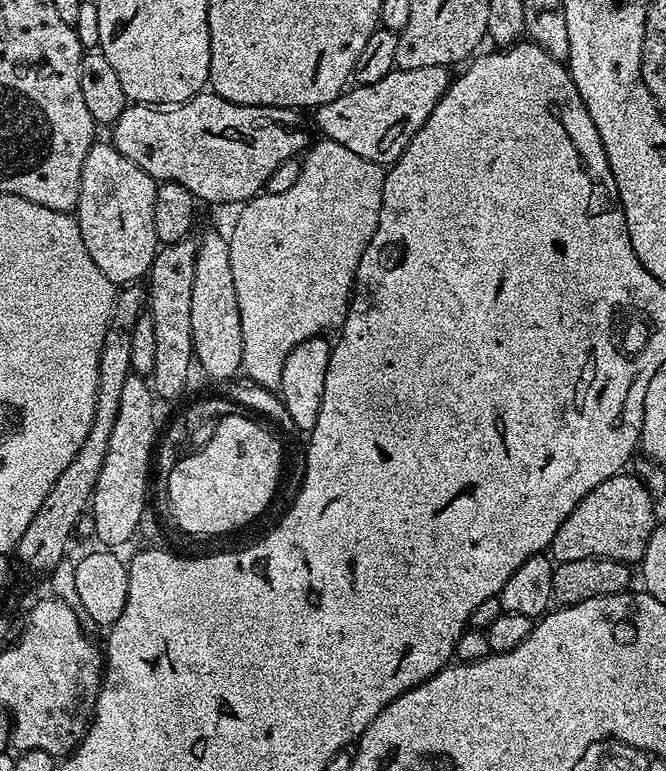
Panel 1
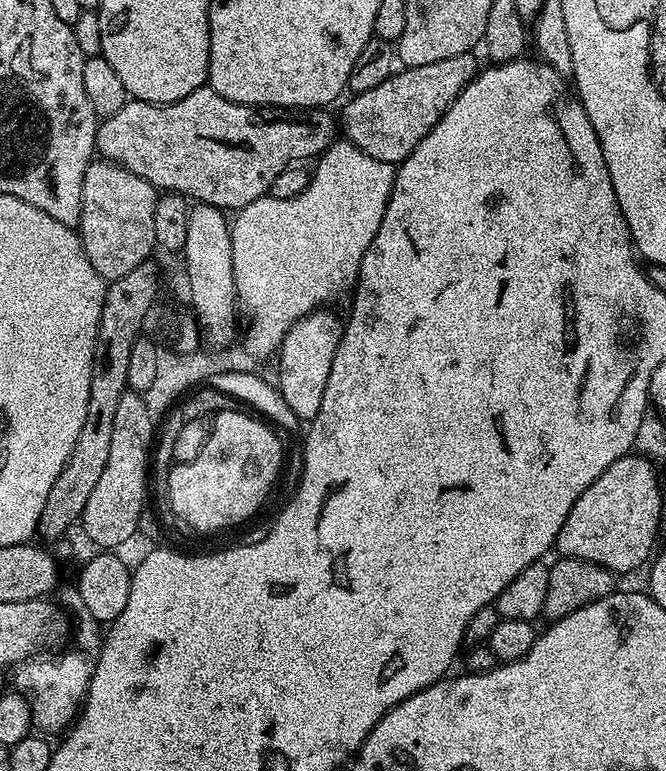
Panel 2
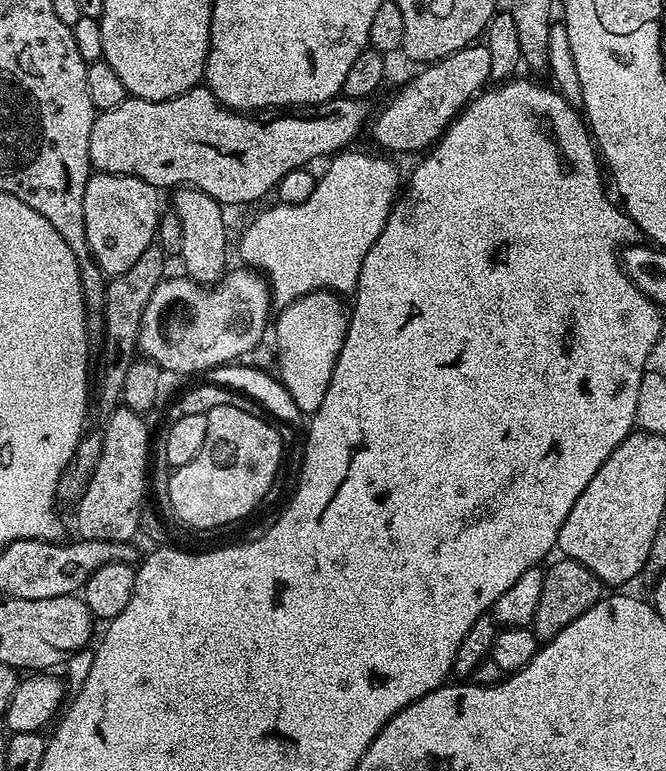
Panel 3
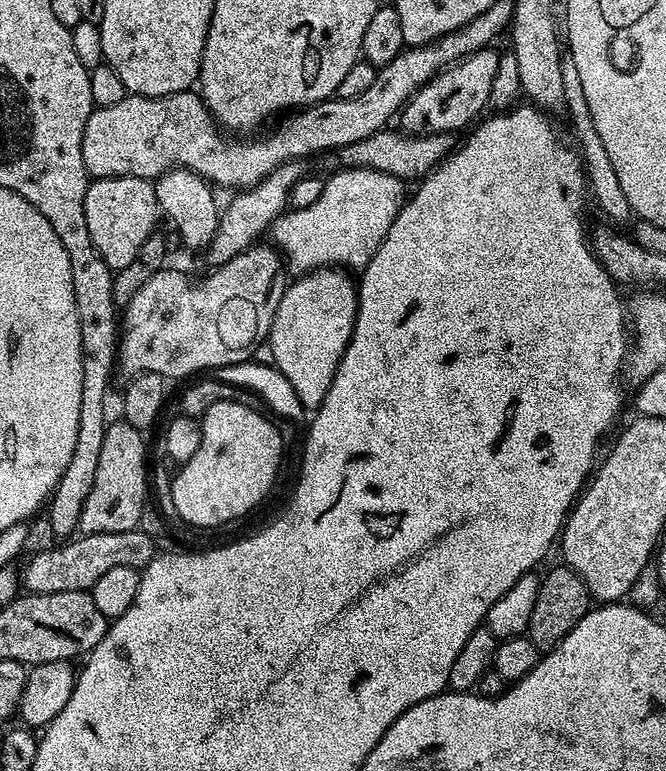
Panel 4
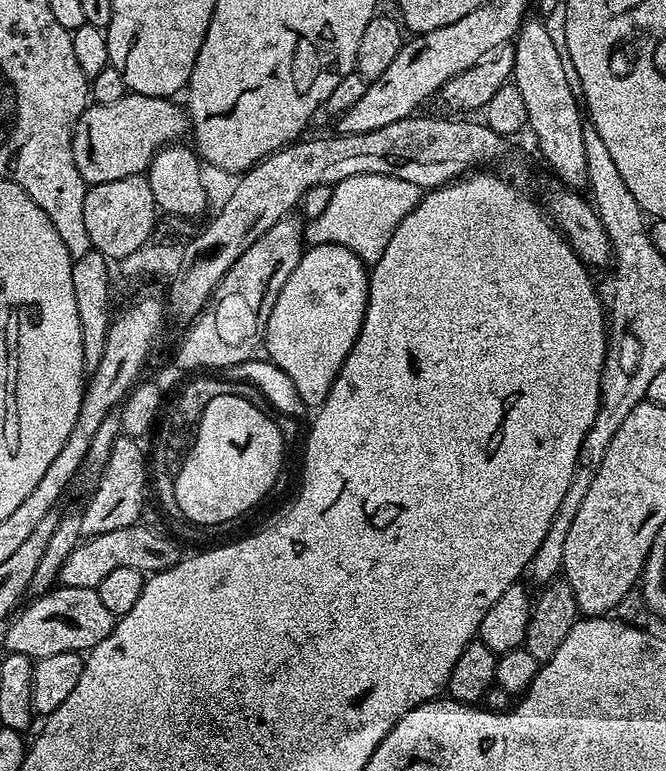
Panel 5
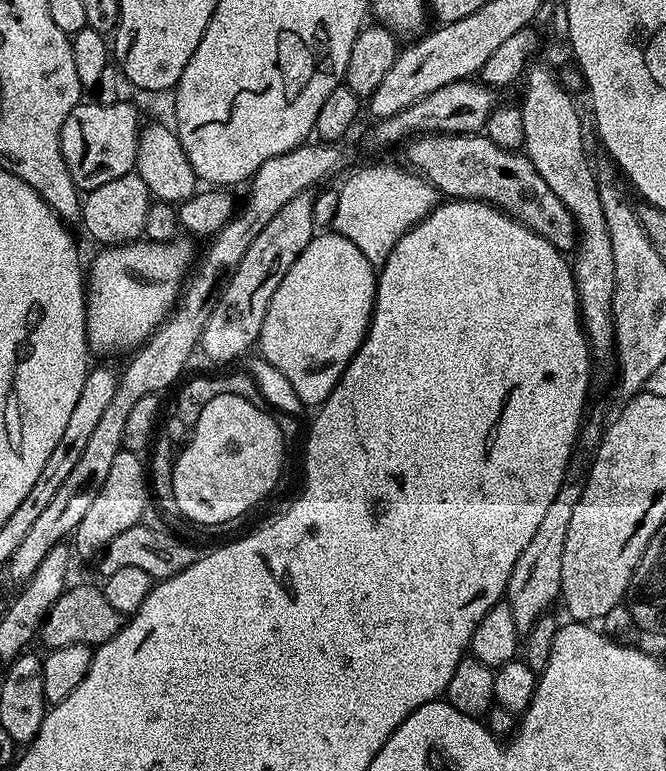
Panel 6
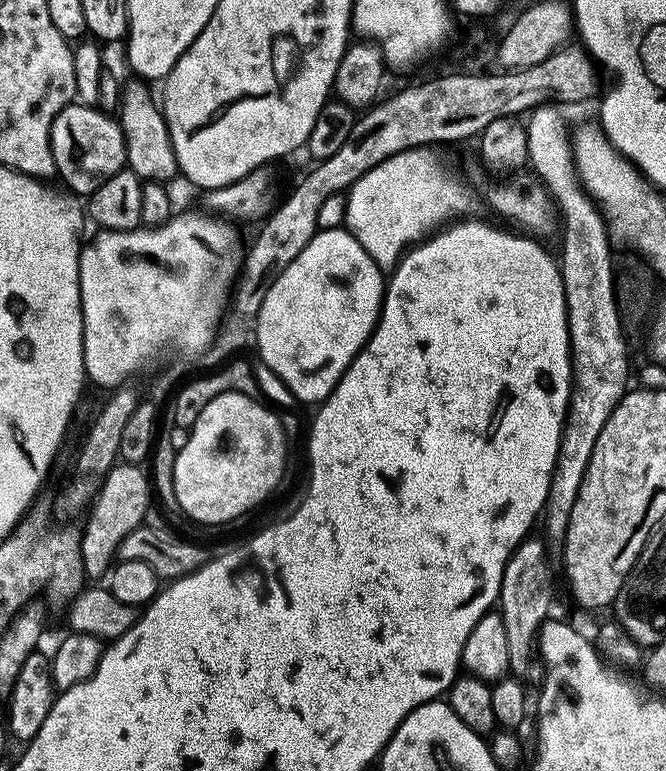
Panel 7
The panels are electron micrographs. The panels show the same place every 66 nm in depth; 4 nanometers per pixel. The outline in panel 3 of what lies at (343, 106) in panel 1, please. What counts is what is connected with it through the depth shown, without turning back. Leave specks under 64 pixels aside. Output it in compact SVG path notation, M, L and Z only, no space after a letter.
M482 42L467 44L462 50L458 50L441 60L433 60L431 64L421 67L419 71L420 73L413 80L406 81L385 102L384 109L377 116L375 113L374 119L371 121L370 132L372 128L372 136L376 139L377 146L385 148L385 150L380 149L385 153L416 152L415 154L420 154L431 149L436 141L443 136L445 130L451 126L452 121L460 115L461 110L472 103L481 92L485 91L486 85L492 80L490 50Z

